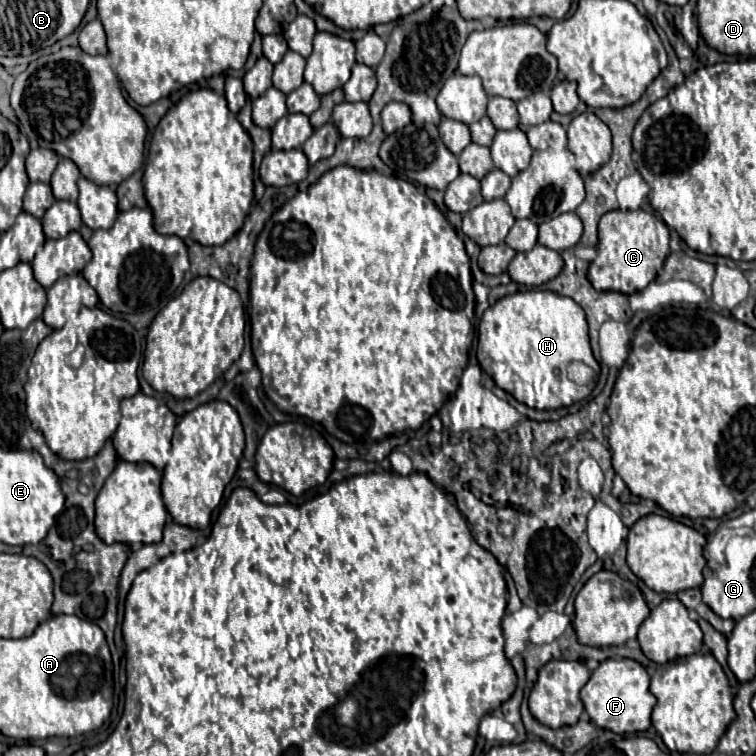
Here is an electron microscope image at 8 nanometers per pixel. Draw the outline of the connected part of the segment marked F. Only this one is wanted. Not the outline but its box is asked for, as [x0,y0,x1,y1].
[580,659,656,733]

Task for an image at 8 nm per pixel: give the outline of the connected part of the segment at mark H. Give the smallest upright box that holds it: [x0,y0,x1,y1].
[477,291,600,411]

